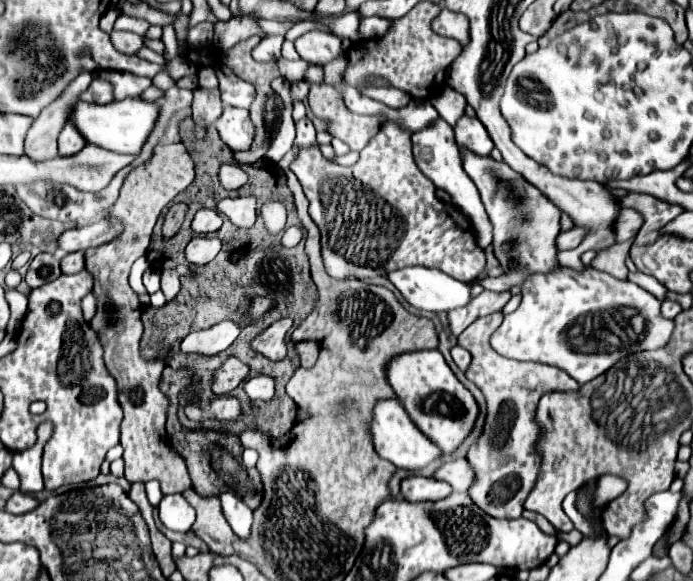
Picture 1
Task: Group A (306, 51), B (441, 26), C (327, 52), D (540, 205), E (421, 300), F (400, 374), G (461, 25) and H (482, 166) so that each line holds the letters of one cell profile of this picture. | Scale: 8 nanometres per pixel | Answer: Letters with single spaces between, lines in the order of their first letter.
A C
B G
D H
E
F

